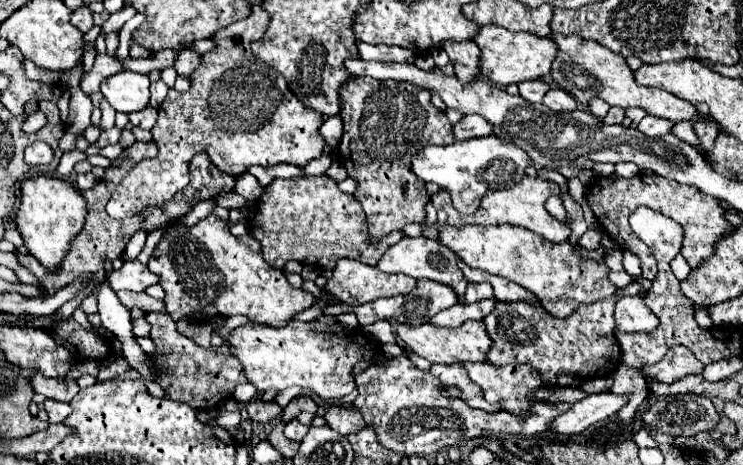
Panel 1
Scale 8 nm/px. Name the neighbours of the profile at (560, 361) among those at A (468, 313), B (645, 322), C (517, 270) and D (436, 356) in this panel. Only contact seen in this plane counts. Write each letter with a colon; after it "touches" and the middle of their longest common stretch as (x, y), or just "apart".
A: touches (490, 311)
B: touches (614, 311)
C: touches (575, 310)
D: touches (489, 339)

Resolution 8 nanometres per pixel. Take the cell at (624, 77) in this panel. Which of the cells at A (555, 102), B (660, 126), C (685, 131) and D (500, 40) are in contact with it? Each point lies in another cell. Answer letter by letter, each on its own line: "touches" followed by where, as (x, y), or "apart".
A: touches (570, 94)
B: touches (661, 117)
C: touches (684, 119)
D: touches (555, 54)

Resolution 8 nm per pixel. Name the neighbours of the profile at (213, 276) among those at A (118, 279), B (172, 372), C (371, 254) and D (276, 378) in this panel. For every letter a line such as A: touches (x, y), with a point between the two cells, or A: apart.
A: touches (153, 273)
B: touches (171, 317)
C: touches (262, 253)
D: touches (270, 325)

